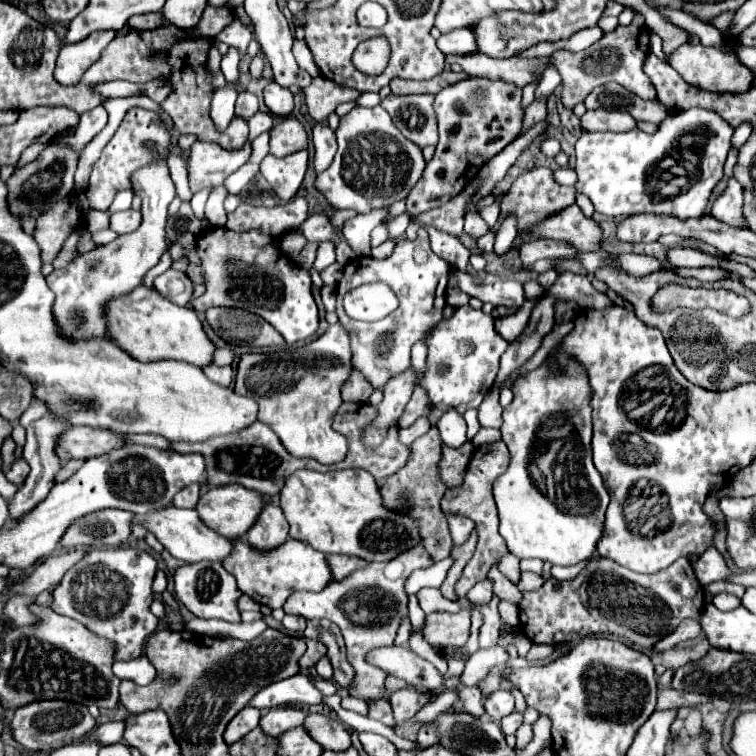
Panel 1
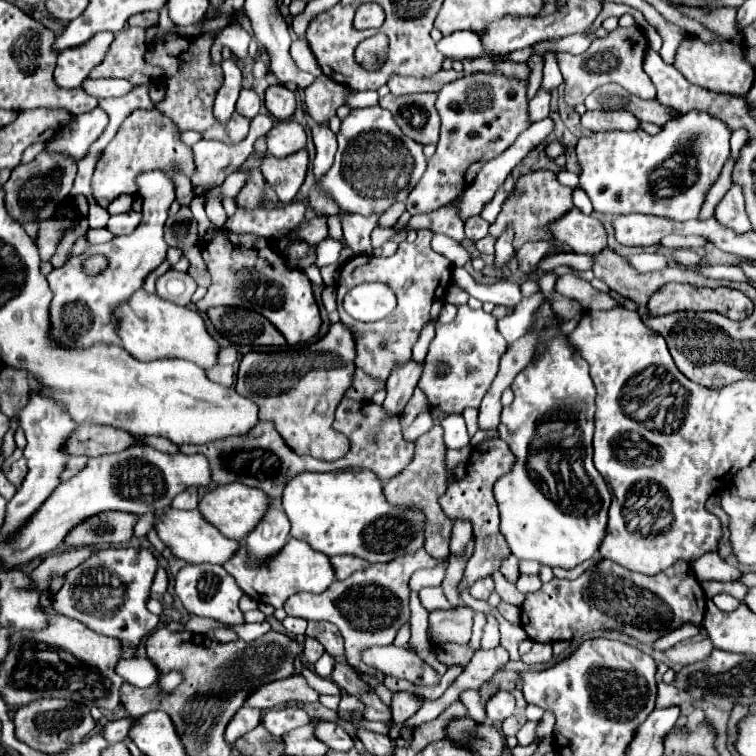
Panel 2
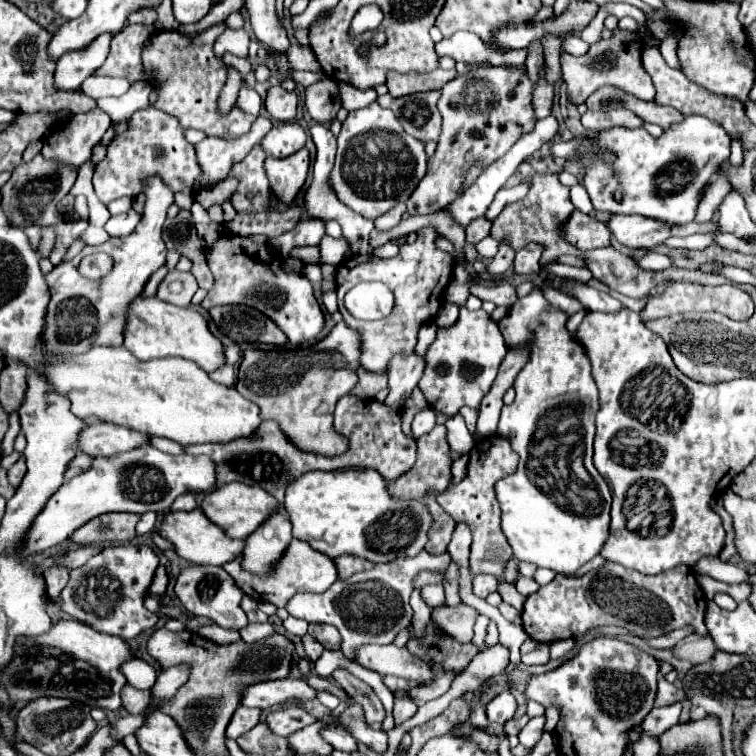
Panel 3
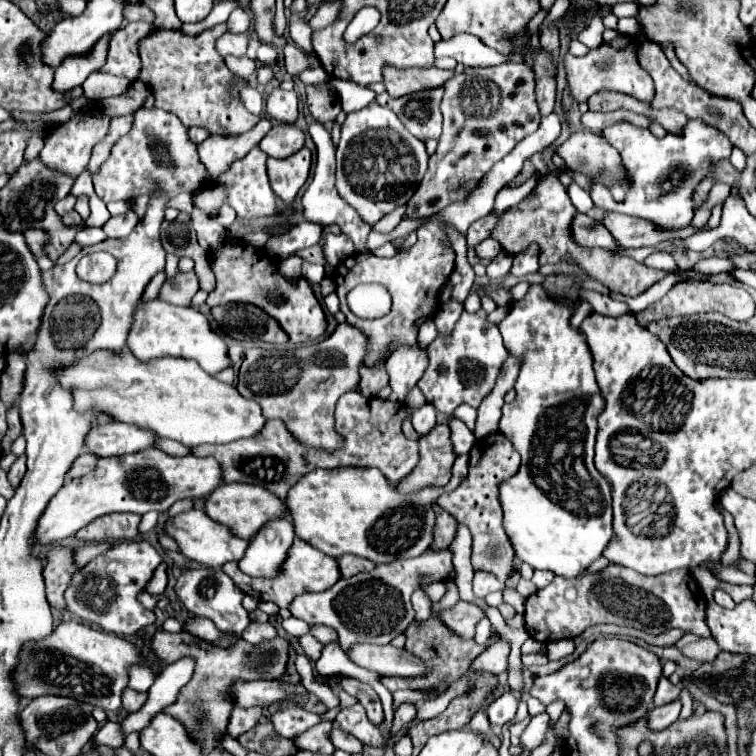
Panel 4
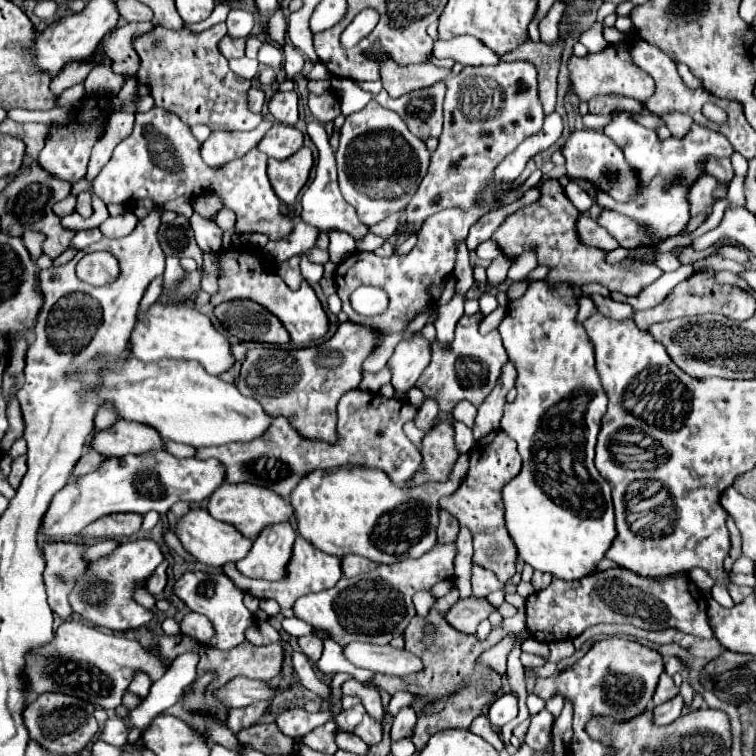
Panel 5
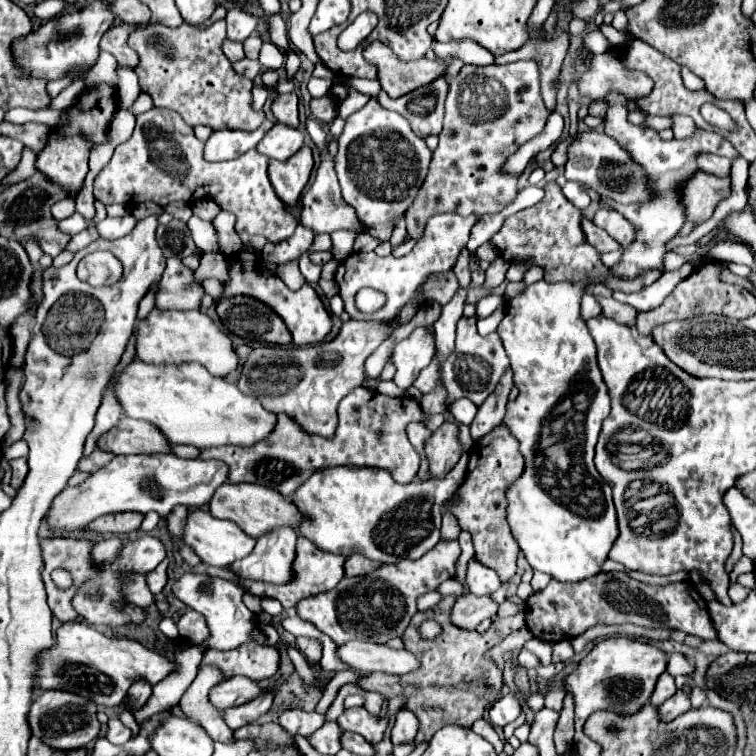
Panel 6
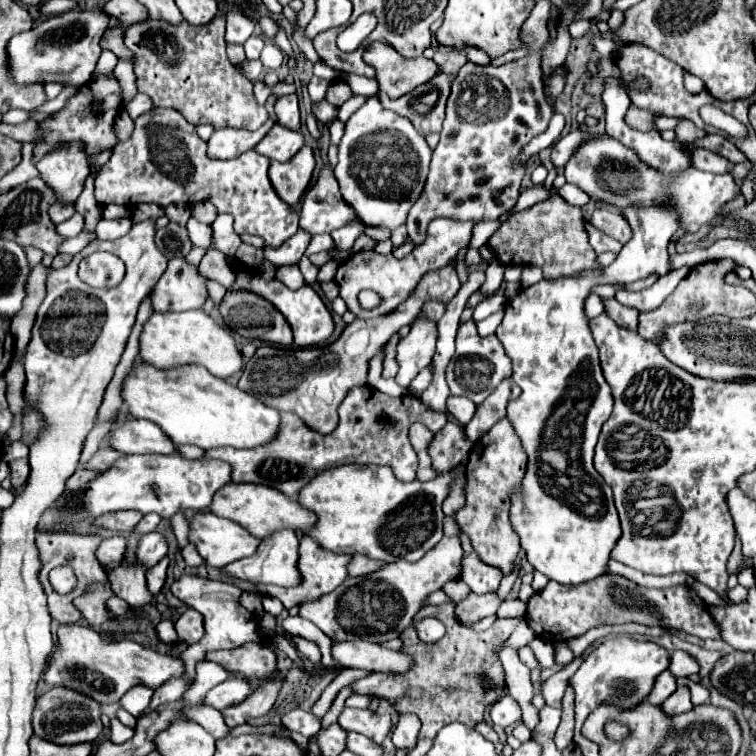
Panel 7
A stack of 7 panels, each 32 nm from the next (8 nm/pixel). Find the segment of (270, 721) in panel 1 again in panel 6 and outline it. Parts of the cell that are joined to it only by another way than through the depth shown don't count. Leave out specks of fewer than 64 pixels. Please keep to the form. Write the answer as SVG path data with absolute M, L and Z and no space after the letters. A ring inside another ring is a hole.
M300 708L288 710L280 716L280 726L284 730L288 730L290 734L302 734L302 736L310 736L312 732L316 732L320 726L324 724L324 716L316 714L316 712L304 712Z

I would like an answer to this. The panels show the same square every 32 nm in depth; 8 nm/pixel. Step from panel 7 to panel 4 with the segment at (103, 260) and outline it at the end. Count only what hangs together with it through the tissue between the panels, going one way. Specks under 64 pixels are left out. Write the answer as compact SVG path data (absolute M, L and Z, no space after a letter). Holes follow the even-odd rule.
M94 252L94 254L84 256L78 262L76 272L86 282L104 284L104 282L108 282L114 276L114 272L116 272L116 260L108 252Z

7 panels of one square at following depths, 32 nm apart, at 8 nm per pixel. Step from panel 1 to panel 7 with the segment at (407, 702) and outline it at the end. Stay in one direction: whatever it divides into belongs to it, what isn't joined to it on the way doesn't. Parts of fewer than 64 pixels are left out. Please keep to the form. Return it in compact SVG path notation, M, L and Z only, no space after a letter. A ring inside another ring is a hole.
M400 716L400 722L392 732L394 746L412 752L418 742L418 730L420 730L420 720L416 720L416 716Z

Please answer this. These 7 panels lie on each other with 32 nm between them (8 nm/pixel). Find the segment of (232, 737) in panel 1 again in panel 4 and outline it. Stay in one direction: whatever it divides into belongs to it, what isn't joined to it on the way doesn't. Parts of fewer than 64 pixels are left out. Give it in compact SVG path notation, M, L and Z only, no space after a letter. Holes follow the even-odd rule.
M250 706L250 708L234 708L228 720L228 732L236 738L242 732L248 732L254 728L264 714L264 706Z

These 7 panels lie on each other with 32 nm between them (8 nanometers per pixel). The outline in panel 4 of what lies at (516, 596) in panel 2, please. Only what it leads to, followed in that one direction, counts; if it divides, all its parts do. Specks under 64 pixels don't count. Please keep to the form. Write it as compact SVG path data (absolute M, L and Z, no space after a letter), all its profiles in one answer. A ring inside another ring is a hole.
M504 588L502 590L504 592L504 602L508 602L508 604L512 604L514 608L516 608L516 612L524 612L524 598L516 592L516 590L508 590L508 588Z

